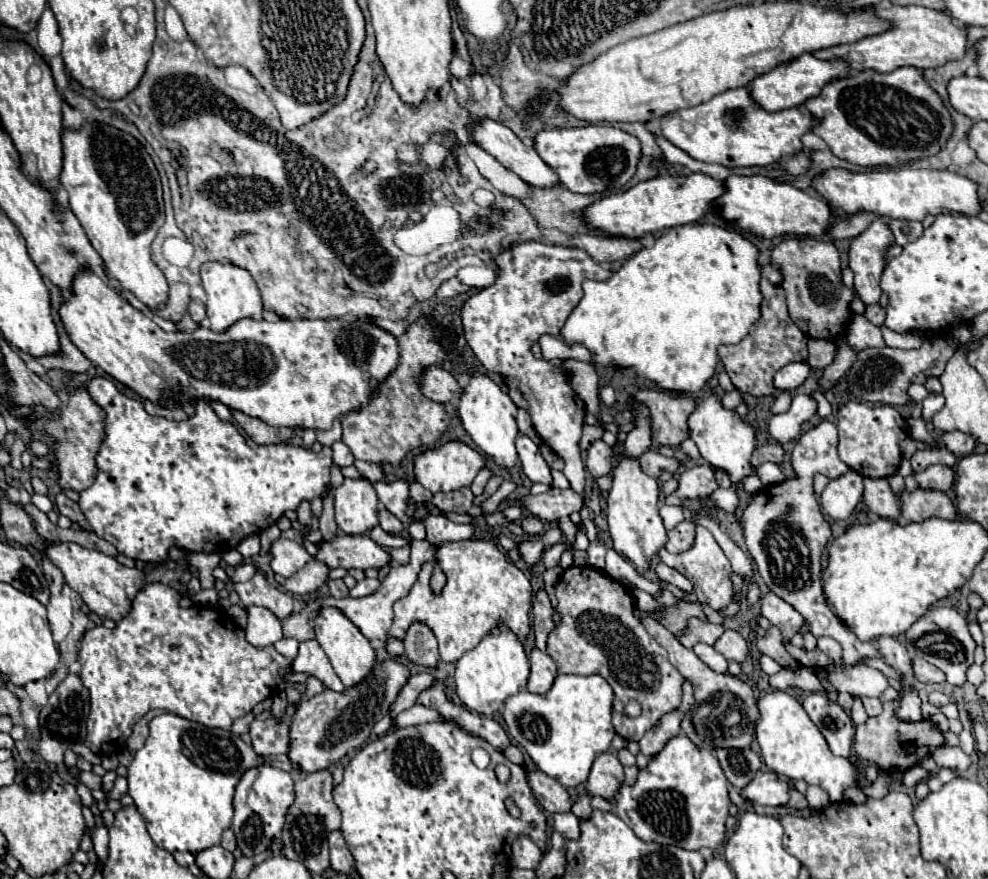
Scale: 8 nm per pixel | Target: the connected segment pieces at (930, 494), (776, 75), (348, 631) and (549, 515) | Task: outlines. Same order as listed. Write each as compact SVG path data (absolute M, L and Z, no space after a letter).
M899 473L889 477L889 485L893 493L899 493L903 499L901 515L907 523L921 523L923 519L931 519L931 517L941 517L947 521L957 519L957 511L945 493L931 489L915 489L913 493L907 493L903 485L903 477Z
M803 53L797 59L793 59L789 63L781 63L775 69L771 69L769 73L755 77L751 81L749 93L751 93L751 99L755 99L755 103L759 103L759 107L773 113L773 111L781 111L781 109L801 107L807 99L819 95L819 91L827 83L831 83L833 79L841 79L845 75L849 75L849 69L847 69L847 63L843 63L841 59L827 63L827 61L815 59L811 53Z
M327 607L319 611L319 615L315 617L315 637L345 687L355 687L355 683L361 683L367 677L367 671L371 671L371 667L375 667L377 663L371 643L339 609Z
M549 489L541 495L527 495L519 501L531 515L539 517L541 521L559 521L563 517L569 517L575 511L581 511L585 497L575 493L573 489Z

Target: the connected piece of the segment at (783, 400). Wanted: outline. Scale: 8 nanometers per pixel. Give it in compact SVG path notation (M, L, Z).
M782 391L776 398L771 411L774 415L779 413L785 413L789 409L792 403L792 396L787 391Z

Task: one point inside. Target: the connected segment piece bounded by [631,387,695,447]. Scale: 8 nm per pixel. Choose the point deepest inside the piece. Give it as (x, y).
(669, 413)

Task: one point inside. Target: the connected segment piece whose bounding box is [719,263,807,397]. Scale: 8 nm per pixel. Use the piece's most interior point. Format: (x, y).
(775, 340)

